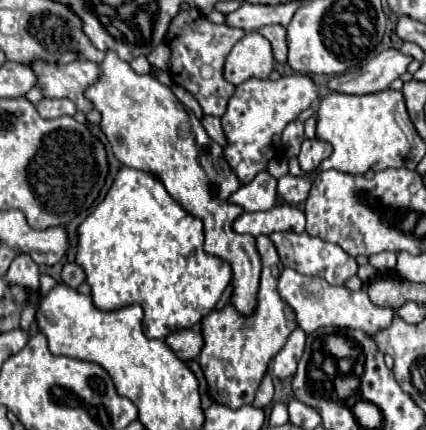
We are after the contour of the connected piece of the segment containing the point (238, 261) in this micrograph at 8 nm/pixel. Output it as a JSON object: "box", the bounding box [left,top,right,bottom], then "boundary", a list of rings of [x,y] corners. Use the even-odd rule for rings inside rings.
{"box":[84,51,262,315],"boundary":[[[106,51],[104,61],[98,63],[98,67],[100,67],[100,77],[98,77],[98,81],[94,85],[90,85],[84,91],[84,97],[88,101],[92,101],[94,109],[102,115],[100,129],[108,137],[114,157],[120,163],[124,163],[126,167],[156,173],[160,177],[160,181],[164,183],[166,191],[188,213],[202,219],[204,235],[206,235],[204,251],[230,263],[230,267],[234,271],[234,291],[232,291],[230,303],[236,309],[240,309],[240,313],[250,315],[254,311],[254,307],[256,307],[256,289],[258,289],[258,279],[260,279],[262,265],[260,265],[260,255],[256,253],[256,239],[252,235],[240,235],[240,233],[232,231],[232,221],[242,213],[242,209],[238,205],[228,203],[228,197],[240,187],[240,183],[236,181],[236,175],[232,173],[232,169],[228,169],[228,163],[222,157],[222,147],[214,139],[208,137],[208,133],[204,131],[200,121],[190,113],[188,107],[184,107],[176,99],[176,95],[170,91],[170,87],[162,85],[152,75],[136,73],[126,61],[118,59],[118,55],[114,51]],[[180,123],[192,123],[192,135],[188,139],[178,137],[178,125]]]}

